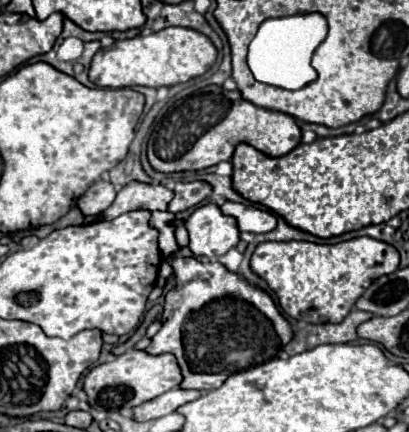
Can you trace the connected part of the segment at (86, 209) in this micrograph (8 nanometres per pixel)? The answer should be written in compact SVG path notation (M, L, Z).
M98 180L88 188L88 192L82 198L78 198L76 206L84 216L100 216L114 202L114 198L116 198L114 186L110 182Z

